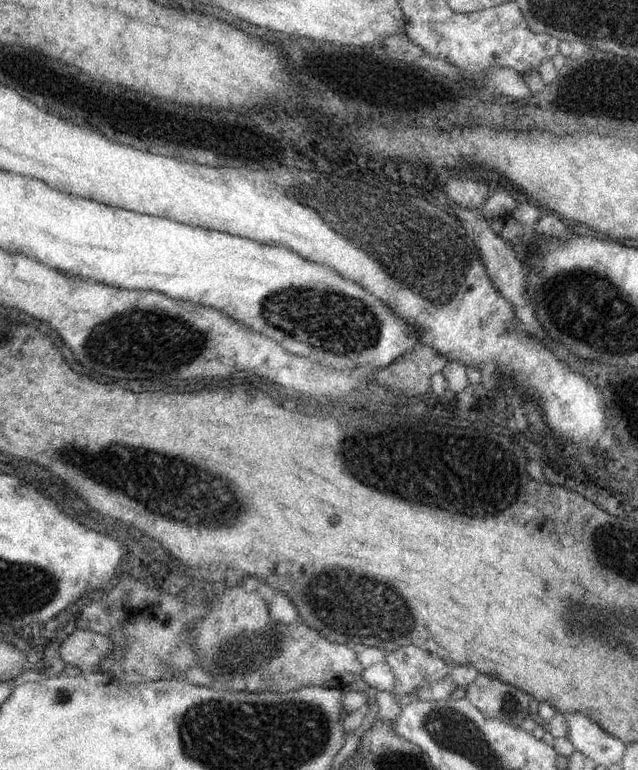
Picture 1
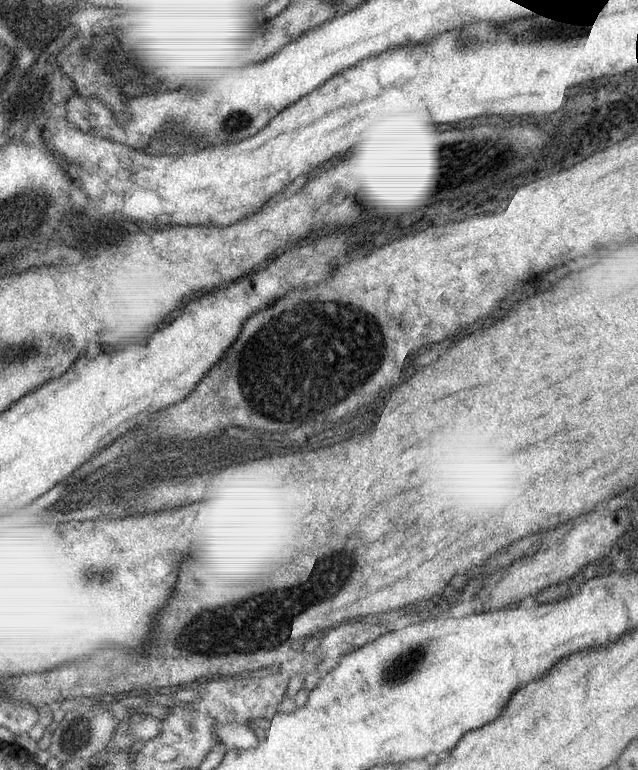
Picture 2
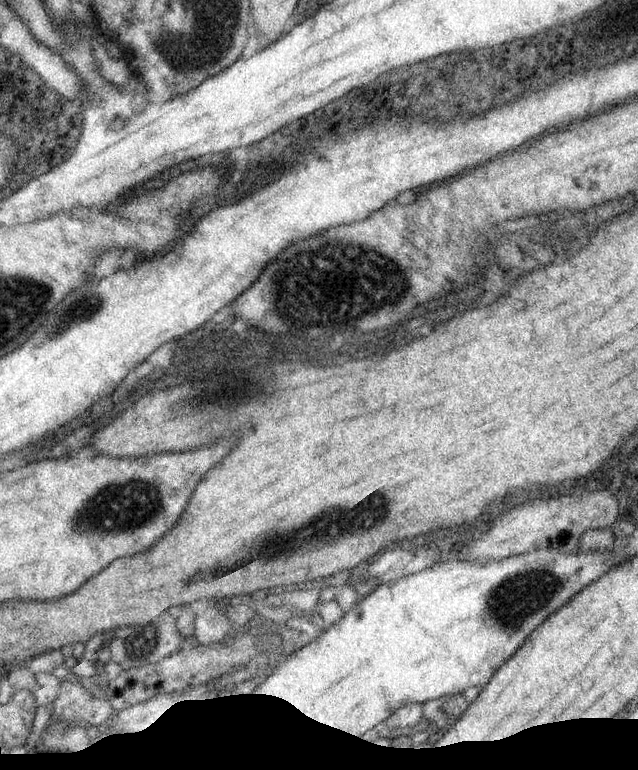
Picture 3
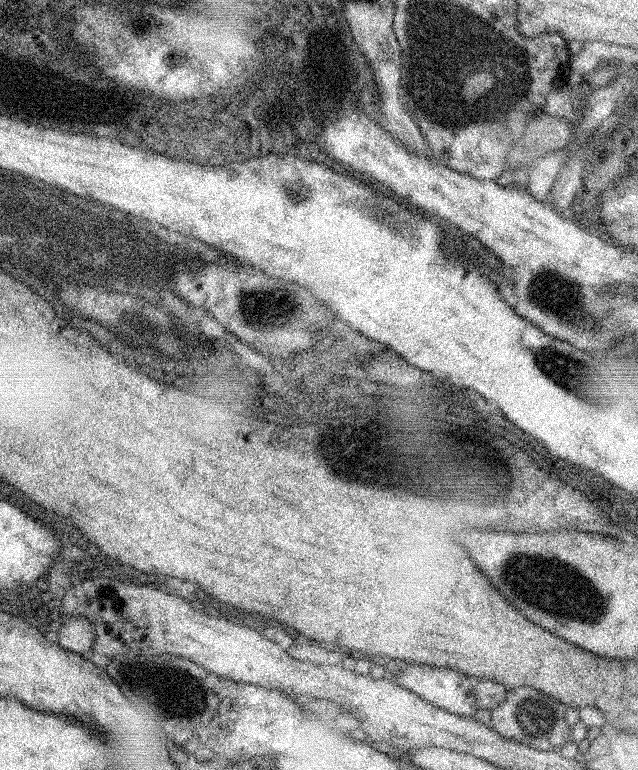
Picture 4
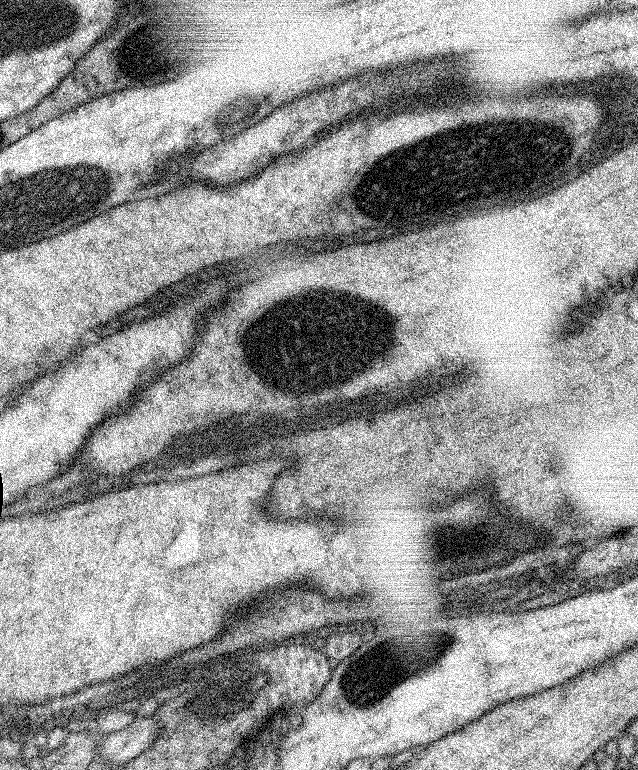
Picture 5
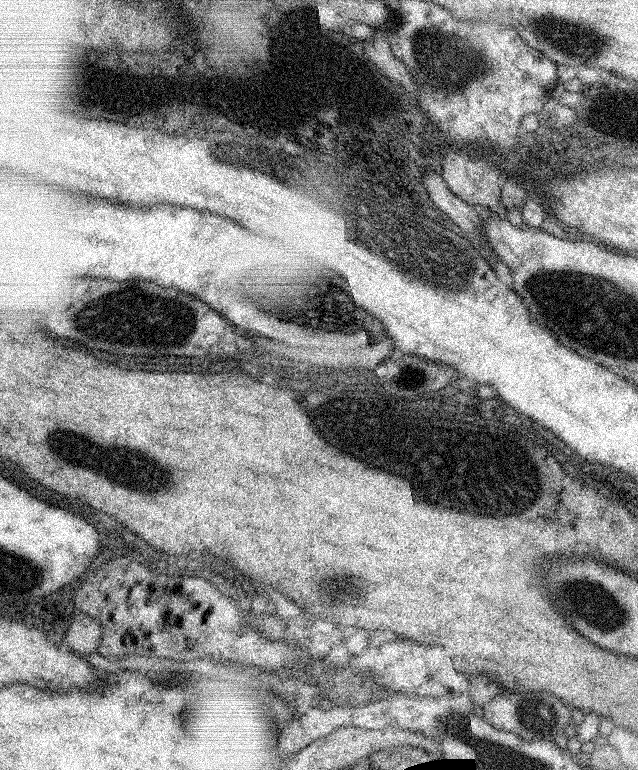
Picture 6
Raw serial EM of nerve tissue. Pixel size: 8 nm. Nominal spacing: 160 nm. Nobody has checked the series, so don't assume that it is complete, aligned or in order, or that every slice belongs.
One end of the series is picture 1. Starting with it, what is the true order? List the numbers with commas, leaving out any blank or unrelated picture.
1, 6, 4, 3, 2, 5

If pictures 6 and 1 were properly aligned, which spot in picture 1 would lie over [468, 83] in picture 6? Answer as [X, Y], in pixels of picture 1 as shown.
[473, 62]

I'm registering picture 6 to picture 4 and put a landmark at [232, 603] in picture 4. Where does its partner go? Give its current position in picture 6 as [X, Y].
[230, 578]

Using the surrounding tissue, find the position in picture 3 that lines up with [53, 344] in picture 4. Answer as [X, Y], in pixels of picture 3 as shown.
[598, 281]

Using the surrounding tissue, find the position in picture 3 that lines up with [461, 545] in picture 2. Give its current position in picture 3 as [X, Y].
[498, 481]

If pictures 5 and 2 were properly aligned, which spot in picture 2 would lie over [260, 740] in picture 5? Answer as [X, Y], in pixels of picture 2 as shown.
[239, 759]

